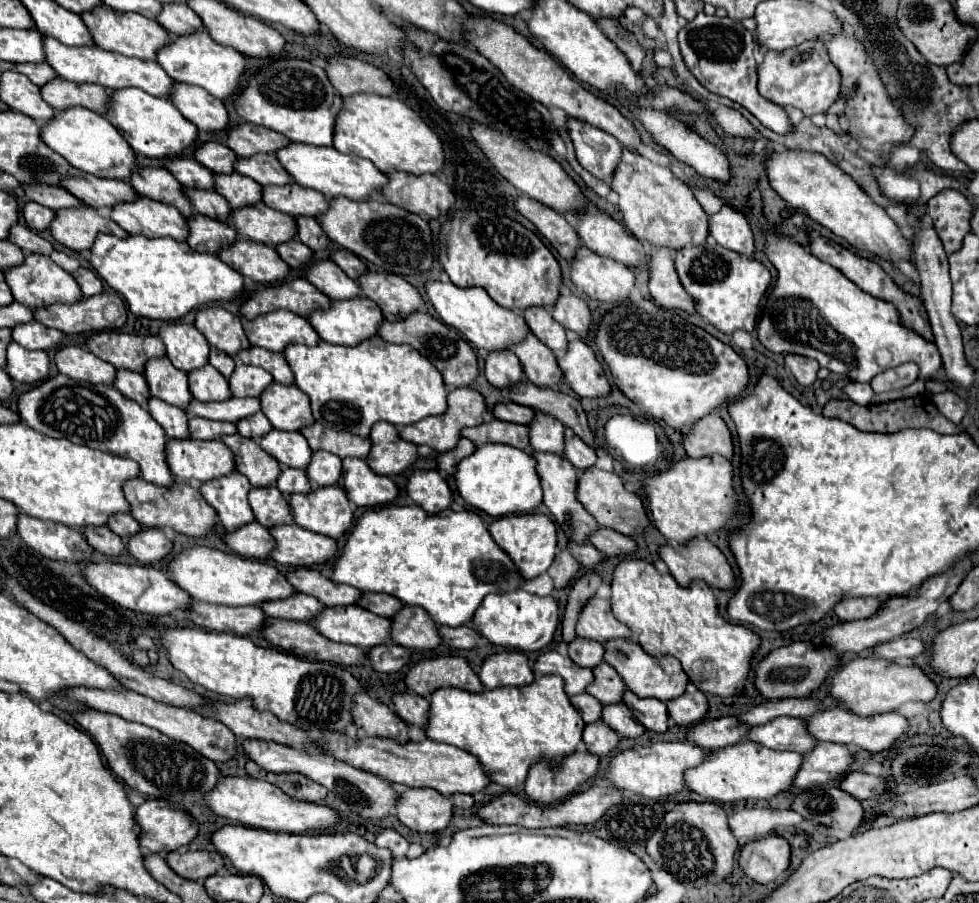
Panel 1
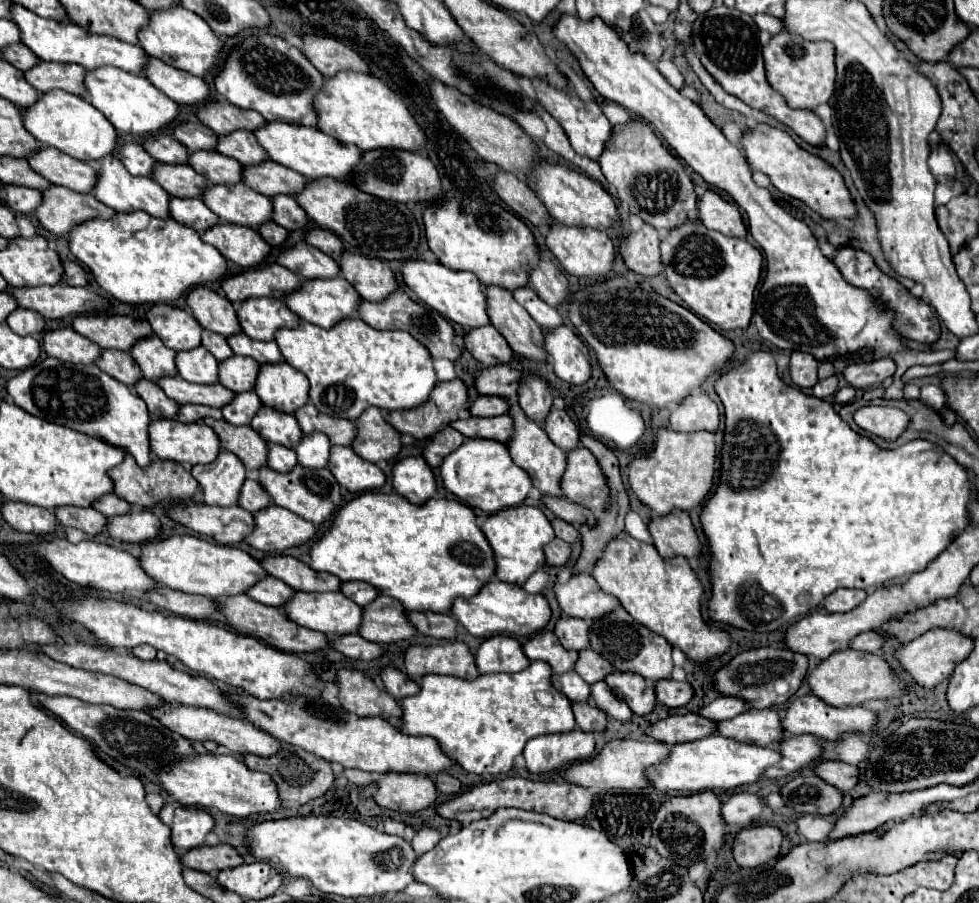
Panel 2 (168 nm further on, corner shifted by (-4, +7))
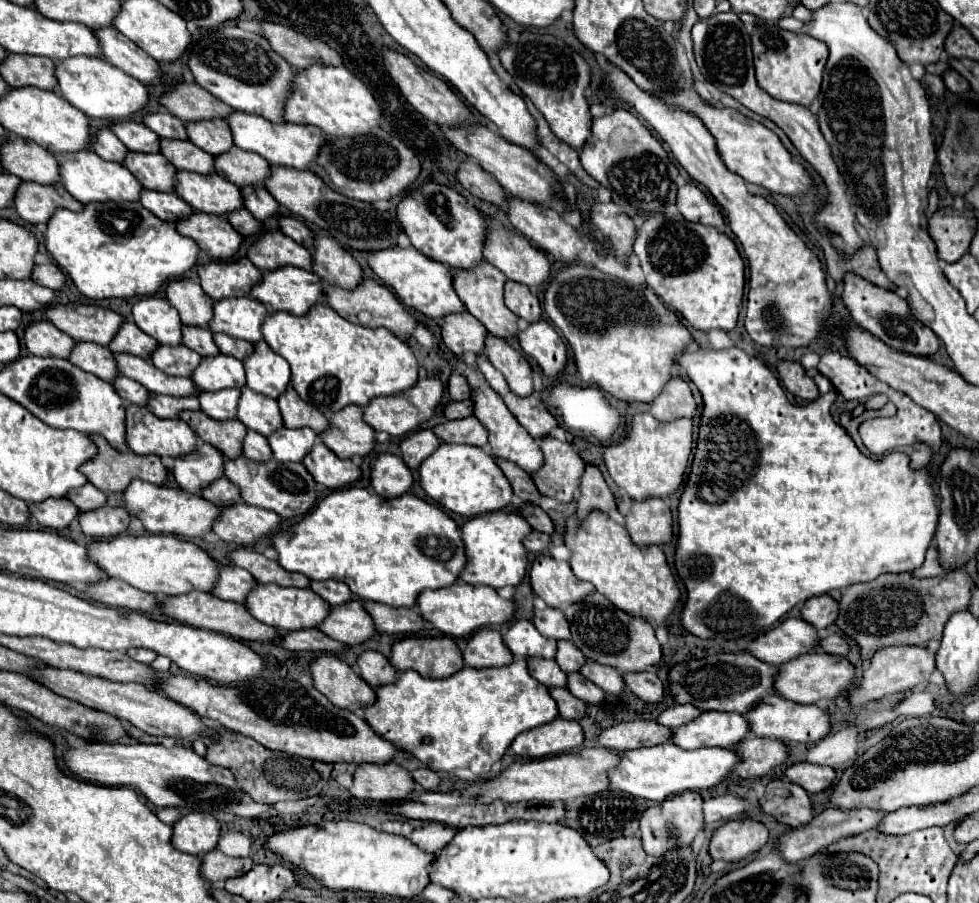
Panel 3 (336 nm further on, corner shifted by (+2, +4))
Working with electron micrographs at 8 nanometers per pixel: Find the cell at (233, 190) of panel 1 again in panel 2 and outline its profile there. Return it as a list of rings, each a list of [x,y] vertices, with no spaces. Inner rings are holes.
[[[218,151],[190,153],[190,167],[194,167],[196,173],[204,175],[214,185],[236,185],[242,183],[244,179],[242,177],[244,167]]]

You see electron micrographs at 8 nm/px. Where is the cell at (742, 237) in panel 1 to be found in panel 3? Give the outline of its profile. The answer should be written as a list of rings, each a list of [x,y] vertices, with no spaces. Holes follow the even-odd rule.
[[[686,184],[686,186],[678,188],[676,206],[678,206],[680,214],[690,222],[708,224],[708,226],[714,226],[714,228],[724,226],[722,214],[716,208],[716,204],[710,202],[708,196],[700,188],[696,188],[694,184]]]

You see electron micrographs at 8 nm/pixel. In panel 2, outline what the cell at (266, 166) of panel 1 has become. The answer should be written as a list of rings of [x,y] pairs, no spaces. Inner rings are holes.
[[[236,131],[218,141],[218,153],[240,161],[242,165],[258,165],[268,159],[268,153],[256,141],[254,133],[250,131]]]

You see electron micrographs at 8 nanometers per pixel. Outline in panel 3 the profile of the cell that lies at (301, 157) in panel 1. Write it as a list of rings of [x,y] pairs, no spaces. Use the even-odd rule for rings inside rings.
[[[232,112],[226,118],[230,130],[232,130],[232,140],[238,148],[250,150],[260,154],[264,160],[270,164],[280,164],[280,166],[292,166],[298,170],[306,170],[312,160],[316,160],[316,152],[320,152],[320,144],[324,142],[324,134],[316,126],[306,126],[306,124],[274,124],[270,120],[264,120],[260,116],[244,114],[244,112]]]

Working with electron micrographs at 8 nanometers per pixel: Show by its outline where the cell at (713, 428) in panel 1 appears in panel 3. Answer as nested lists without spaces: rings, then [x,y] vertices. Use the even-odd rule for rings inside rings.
[[[674,376],[666,382],[662,392],[652,400],[650,406],[652,406],[650,414],[656,420],[674,420],[680,416],[692,418],[698,412],[688,384],[678,376]]]

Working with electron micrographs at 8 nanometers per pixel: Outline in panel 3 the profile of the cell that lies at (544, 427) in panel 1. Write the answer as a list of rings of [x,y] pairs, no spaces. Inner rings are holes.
[[[492,334],[486,336],[484,352],[488,354],[488,360],[492,362],[492,366],[504,374],[508,386],[518,396],[530,396],[534,392],[532,366],[524,354],[512,348],[504,338],[498,338]]]

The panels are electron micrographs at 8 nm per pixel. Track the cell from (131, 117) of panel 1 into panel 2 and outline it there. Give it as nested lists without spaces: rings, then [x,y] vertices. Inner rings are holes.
[[[106,67],[88,71],[84,83],[88,89],[90,103],[108,117],[116,131],[124,131],[130,135],[154,135],[162,131],[166,125],[174,123],[180,115],[180,107],[160,89],[156,89],[146,77],[134,77],[126,71]]]

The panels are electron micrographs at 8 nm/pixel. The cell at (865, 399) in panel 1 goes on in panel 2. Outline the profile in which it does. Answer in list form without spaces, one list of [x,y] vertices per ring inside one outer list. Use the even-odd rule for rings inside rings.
[[[832,375],[823,380],[819,380],[816,383],[816,387],[812,388],[812,395],[820,399],[825,399],[834,395],[838,390],[838,378],[837,376]]]

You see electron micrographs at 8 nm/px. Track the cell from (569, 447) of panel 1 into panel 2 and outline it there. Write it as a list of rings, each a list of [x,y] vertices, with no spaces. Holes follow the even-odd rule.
[[[554,407],[550,411],[550,419],[546,419],[544,429],[546,429],[548,437],[552,439],[552,443],[556,443],[564,451],[580,447],[578,427],[574,425],[574,421],[570,419],[570,415],[564,409],[556,409]]]

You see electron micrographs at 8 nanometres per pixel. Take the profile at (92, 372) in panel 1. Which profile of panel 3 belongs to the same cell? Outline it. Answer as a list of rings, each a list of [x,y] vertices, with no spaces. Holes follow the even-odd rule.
[[[42,320],[26,326],[24,330],[24,344],[30,354],[34,356],[54,356],[54,358],[68,358],[70,350],[74,348],[74,340],[60,332],[52,322]]]

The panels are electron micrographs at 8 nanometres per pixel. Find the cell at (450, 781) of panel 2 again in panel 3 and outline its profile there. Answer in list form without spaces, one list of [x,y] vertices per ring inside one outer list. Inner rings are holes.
[[[416,768],[412,772],[412,778],[416,784],[420,784],[424,790],[434,790],[440,784],[440,778],[436,772],[432,772],[430,768]]]

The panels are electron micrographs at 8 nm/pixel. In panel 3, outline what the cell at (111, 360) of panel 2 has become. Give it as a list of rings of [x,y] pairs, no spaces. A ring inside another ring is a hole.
[[[76,342],[66,360],[70,360],[74,366],[78,366],[84,372],[96,374],[106,382],[112,382],[118,374],[114,354],[108,348],[92,342]]]

